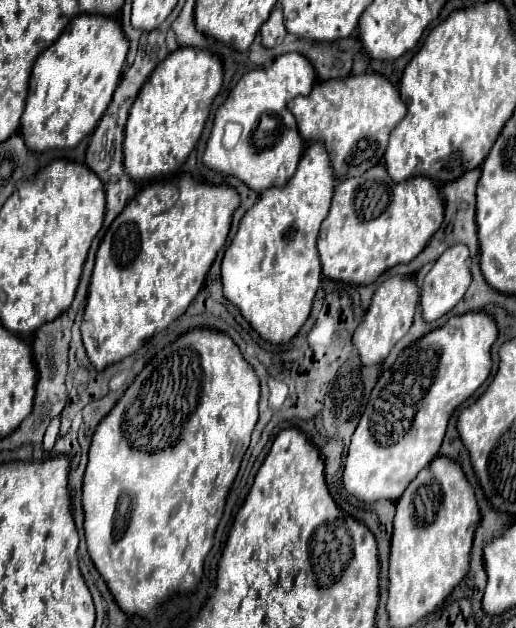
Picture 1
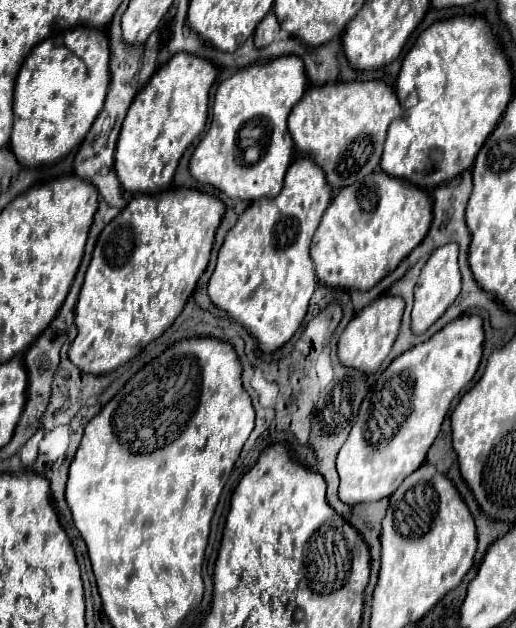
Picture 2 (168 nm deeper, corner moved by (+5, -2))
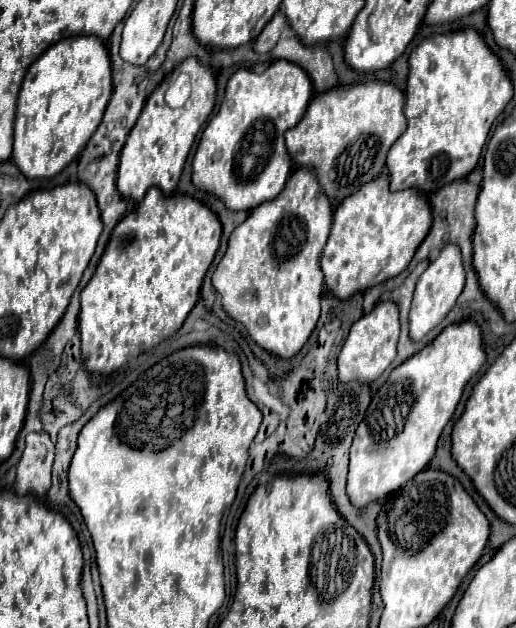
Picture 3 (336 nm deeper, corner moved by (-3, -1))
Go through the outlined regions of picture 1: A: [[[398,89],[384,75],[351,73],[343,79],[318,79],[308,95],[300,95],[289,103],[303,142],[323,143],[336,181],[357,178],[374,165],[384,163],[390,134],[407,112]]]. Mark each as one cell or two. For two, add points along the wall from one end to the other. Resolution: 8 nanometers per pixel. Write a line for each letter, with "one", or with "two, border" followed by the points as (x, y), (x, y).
A: one

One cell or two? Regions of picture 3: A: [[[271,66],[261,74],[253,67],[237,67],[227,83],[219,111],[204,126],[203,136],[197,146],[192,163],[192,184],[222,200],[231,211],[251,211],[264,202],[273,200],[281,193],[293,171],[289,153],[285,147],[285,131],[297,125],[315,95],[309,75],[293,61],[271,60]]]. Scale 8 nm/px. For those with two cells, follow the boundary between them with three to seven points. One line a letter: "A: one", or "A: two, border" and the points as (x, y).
A: one

